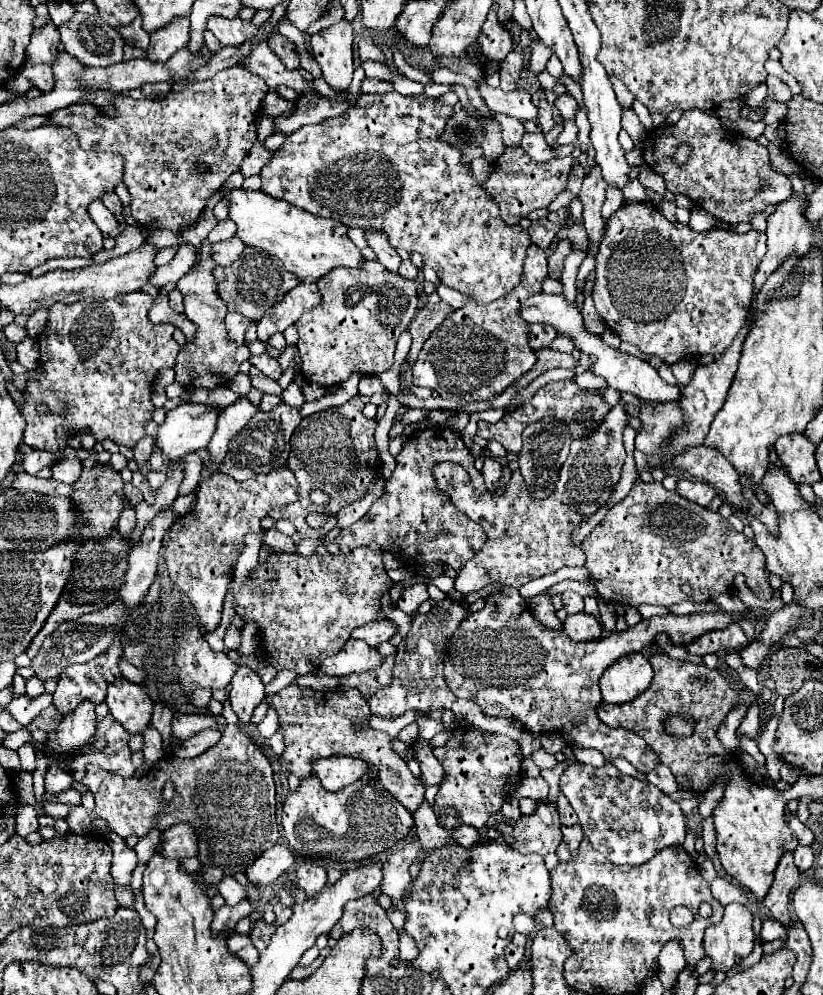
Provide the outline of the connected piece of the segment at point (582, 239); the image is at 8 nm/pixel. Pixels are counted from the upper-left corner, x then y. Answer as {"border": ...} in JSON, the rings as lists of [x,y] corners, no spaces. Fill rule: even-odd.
{"border":[[[573,224],[573,226],[562,229],[557,233],[558,242],[565,238],[571,240],[573,248],[581,248],[581,250],[587,248],[587,240],[589,240],[589,238],[587,238],[587,232],[585,232],[583,224]]]}

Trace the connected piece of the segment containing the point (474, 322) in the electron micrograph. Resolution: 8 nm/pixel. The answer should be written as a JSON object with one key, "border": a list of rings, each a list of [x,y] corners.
{"border":[[[531,244],[527,250],[525,266],[523,266],[523,280],[511,294],[507,294],[487,306],[467,302],[463,308],[455,310],[447,318],[447,322],[443,322],[443,326],[439,326],[439,330],[435,330],[435,334],[431,334],[431,338],[427,338],[427,342],[423,344],[419,358],[413,366],[413,384],[435,390],[441,396],[455,396],[457,402],[479,402],[479,400],[497,398],[513,380],[517,380],[527,370],[531,370],[531,366],[537,360],[535,350],[531,350],[531,346],[527,342],[529,322],[523,322],[519,310],[531,294],[541,292],[541,284],[545,278],[547,278],[547,256],[545,256],[543,248]]]}

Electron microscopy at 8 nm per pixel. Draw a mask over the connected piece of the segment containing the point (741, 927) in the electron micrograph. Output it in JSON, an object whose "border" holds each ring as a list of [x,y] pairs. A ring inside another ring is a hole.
{"border":[[[727,904],[723,920],[705,930],[705,954],[713,960],[715,972],[731,970],[739,958],[753,950],[753,914],[743,904]]]}

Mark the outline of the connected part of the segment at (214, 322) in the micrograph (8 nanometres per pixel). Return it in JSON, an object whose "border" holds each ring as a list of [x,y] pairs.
{"border":[[[203,240],[199,246],[197,264],[177,282],[177,288],[185,298],[185,316],[197,326],[195,340],[187,342],[175,360],[175,380],[181,382],[187,390],[197,386],[213,388],[219,384],[229,384],[231,378],[239,372],[241,362],[249,360],[251,356],[249,348],[237,346],[235,340],[229,338],[227,334],[225,328],[227,304],[217,296],[217,282],[213,276],[215,268],[217,268],[215,260],[211,258],[211,242]]]}

